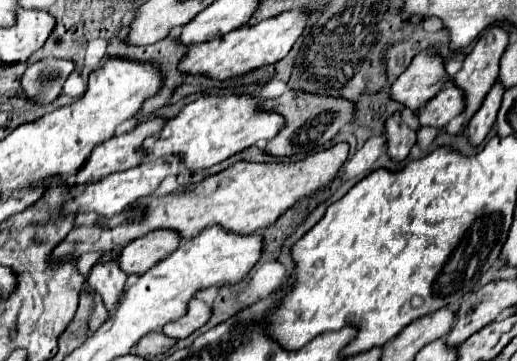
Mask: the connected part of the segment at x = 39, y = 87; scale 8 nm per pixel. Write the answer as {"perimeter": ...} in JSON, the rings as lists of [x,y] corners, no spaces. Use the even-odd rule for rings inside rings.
{"perimeter":[[[53,56],[29,64],[21,76],[23,96],[39,106],[53,102],[61,94],[63,82],[73,70],[75,64],[71,60],[61,60]]]}

